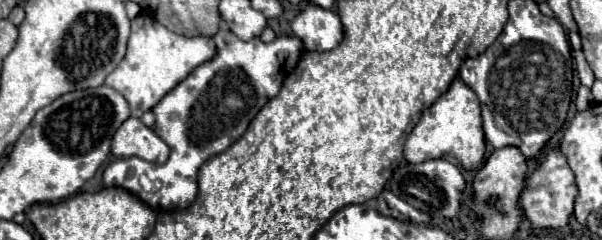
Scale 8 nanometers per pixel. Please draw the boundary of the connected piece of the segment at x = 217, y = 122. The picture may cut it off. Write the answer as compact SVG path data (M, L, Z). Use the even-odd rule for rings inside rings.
M218 30L214 34L214 42L218 46L218 54L216 58L212 58L210 62L204 62L202 66L198 66L192 74L186 76L186 80L182 80L174 90L170 90L156 106L154 106L154 126L152 132L158 132L160 138L170 146L170 158L166 164L150 164L146 160L140 160L136 156L132 158L120 158L116 162L112 162L104 174L104 186L106 188L124 188L128 192L132 192L134 196L138 196L142 202L146 202L150 208L162 208L162 210L186 210L186 206L190 206L190 202L194 202L196 194L198 194L198 170L200 166L214 154L224 152L226 148L230 148L248 128L250 120L258 114L258 110L278 94L284 78L290 74L290 70L294 70L294 66L300 60L302 54L302 42L296 36L278 36L274 42L264 44L260 38L252 38L248 42L242 42L234 32L230 30ZM146 174L148 178L158 178L160 180L160 190L154 194L148 194L142 186L140 186L140 176Z

